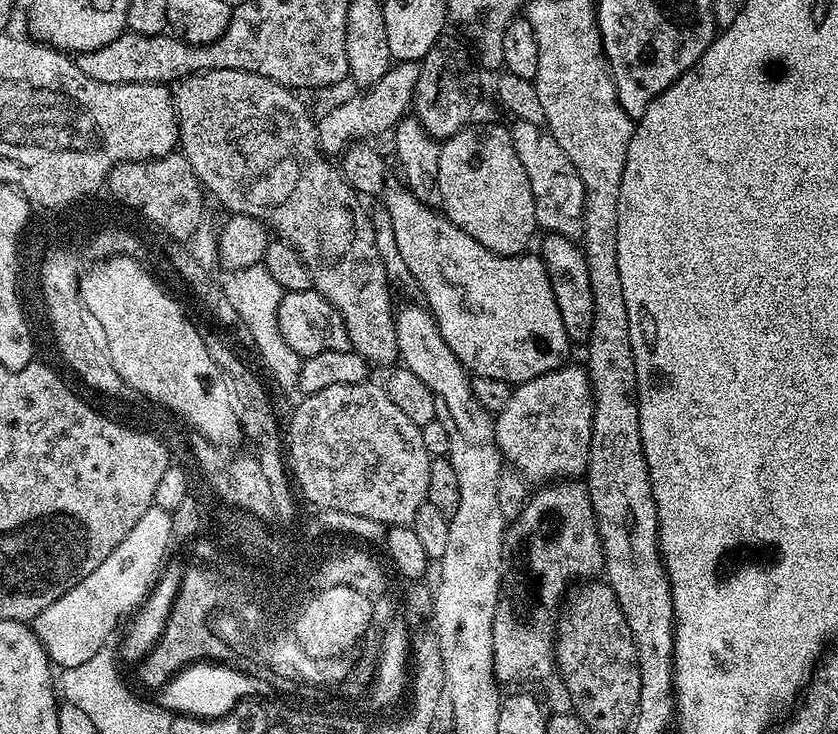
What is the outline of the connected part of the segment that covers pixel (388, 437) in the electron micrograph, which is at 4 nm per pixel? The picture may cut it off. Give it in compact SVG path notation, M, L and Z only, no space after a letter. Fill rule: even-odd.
M365 382L351 384L350 386L326 386L326 390L318 390L312 396L304 396L301 404L292 412L292 421L286 424L286 456L290 461L290 472L298 485L301 497L305 496L312 504L317 504L317 509L340 510L346 514L354 514L358 518L370 518L387 526L408 526L416 519L418 510L428 499L428 482L430 480L430 466L433 457L429 456L426 444L422 442L421 427L406 418L387 396L384 386Z

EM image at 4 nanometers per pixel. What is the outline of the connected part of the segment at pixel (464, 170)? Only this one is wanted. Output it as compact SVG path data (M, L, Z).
M475 124L461 128L449 140L445 140L440 144L438 190L441 192L441 202L439 207L442 209L443 215L447 216L450 222L454 222L454 226L458 226L458 230L466 230L466 234L470 234L470 238L474 238L476 244L486 246L486 250L490 250L499 256L519 256L529 251L528 243L531 242L532 235L538 232L534 194L530 190L530 178L526 178L526 169L522 167L522 161L518 159L518 150L514 150L512 133L507 127L503 128L500 124Z

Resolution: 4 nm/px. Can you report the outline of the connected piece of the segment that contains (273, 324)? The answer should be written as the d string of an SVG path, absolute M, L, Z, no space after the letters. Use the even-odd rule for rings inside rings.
M263 263L249 264L247 268L237 268L227 273L228 277L222 280L222 287L226 298L236 305L240 315L242 328L252 335L252 340L256 343L256 352L260 355L260 360L272 371L272 376L284 388L297 387L296 379L300 373L302 358L286 346L286 338L278 330L278 306L285 294L284 289L274 282L274 278Z

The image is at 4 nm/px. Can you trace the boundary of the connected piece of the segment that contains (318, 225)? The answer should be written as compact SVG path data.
M210 68L205 72L191 73L179 81L174 88L174 103L176 105L176 123L180 125L178 137L179 151L184 153L188 165L194 170L194 174L200 179L201 185L206 189L207 195L212 196L224 208L229 208L229 213L237 216L252 216L256 220L264 221L265 225L273 233L276 232L281 241L296 249L296 253L302 258L306 270L312 279L312 288L319 292L340 311L342 322L346 326L346 334L351 351L358 353L369 365L397 363L400 351L398 350L398 338L396 337L396 318L394 315L394 303L388 293L388 272L384 269L384 260L380 257L380 248L376 245L376 232L372 229L372 220L364 209L364 204L359 200L357 189L353 188L344 179L344 173L339 167L331 164L329 157L320 151L320 142L316 138L316 124L308 117L308 108L299 100L297 93L290 88L283 88L278 82L270 78L258 75L257 72L246 70L234 70L233 68Z

